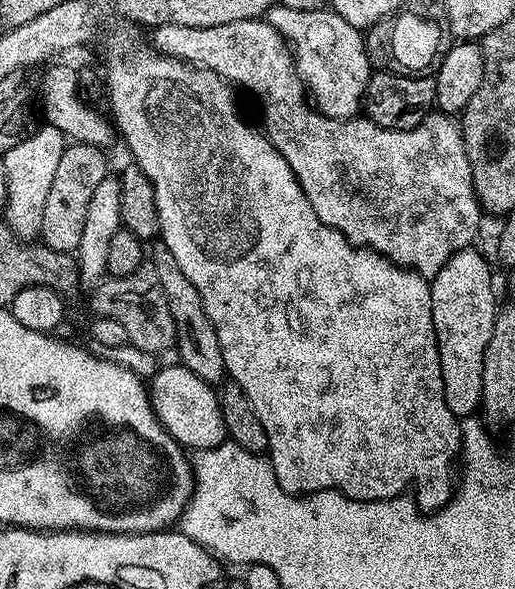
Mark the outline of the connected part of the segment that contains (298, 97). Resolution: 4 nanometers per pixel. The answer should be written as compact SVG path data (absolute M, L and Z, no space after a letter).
M264 18L205 28L161 24L153 32L156 33L150 44L157 52L184 60L187 64L199 64L237 89L245 88L260 103L263 131L278 154L286 158L290 170L294 170L310 206L314 206L314 214L318 214L326 226L342 233L349 244L371 248L401 268L411 268L418 275L431 278L446 266L455 252L473 243L472 239L480 228L482 209L472 185L472 171L460 126L451 115L433 110L410 130L382 128L366 118L326 118L310 103L301 69L289 45Z

